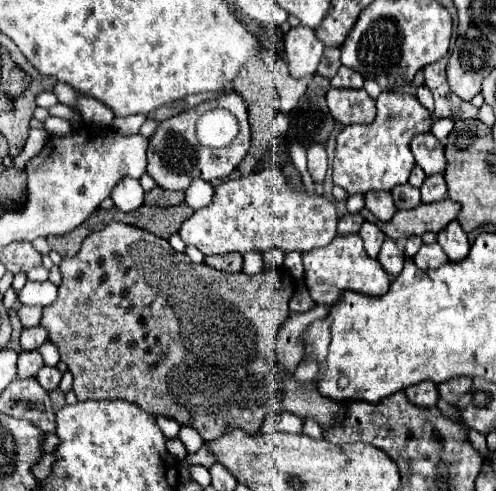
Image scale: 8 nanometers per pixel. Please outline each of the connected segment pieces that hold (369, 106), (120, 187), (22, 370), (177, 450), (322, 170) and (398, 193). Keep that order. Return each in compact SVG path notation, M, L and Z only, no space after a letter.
M330 88L326 94L330 114L342 126L348 124L370 124L376 118L376 102L366 94L364 88Z
M126 178L120 180L120 184L116 184L110 198L114 200L116 208L120 208L122 212L132 212L144 204L144 190L138 180Z
M32 350L32 352L22 352L20 360L18 360L18 376L20 378L34 378L36 372L44 366L40 352Z
M176 438L176 440L166 440L166 448L168 448L168 452L170 452L172 456L176 456L178 460L184 460L184 458L188 456L184 444L182 444L178 438Z
M314 144L308 148L308 172L314 182L322 184L326 176L326 150L322 144Z
M410 184L396 186L392 190L392 196L394 196L398 210L410 210L410 208L416 208L420 204L420 190L414 190Z

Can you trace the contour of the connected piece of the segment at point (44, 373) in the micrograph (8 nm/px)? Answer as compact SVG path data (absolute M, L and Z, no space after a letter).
M44 366L44 368L38 372L38 376L36 376L36 380L40 382L40 386L42 386L46 392L56 390L58 384L60 384L60 378L62 378L62 372L60 372L58 368L52 368L52 366Z

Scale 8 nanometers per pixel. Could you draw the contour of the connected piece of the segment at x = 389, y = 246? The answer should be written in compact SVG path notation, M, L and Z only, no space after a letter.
M386 240L380 248L380 254L378 254L378 262L384 266L384 270L396 278L400 272L402 272L402 264L404 264L404 248L402 244L398 244L396 240Z

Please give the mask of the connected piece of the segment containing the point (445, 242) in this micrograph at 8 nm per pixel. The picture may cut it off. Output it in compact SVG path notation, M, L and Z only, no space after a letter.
M458 220L450 222L444 230L438 232L438 244L444 248L446 256L448 256L452 262L464 260L466 254L468 254L468 250L470 250L468 236L466 236L466 232L462 230L462 226L458 224Z

